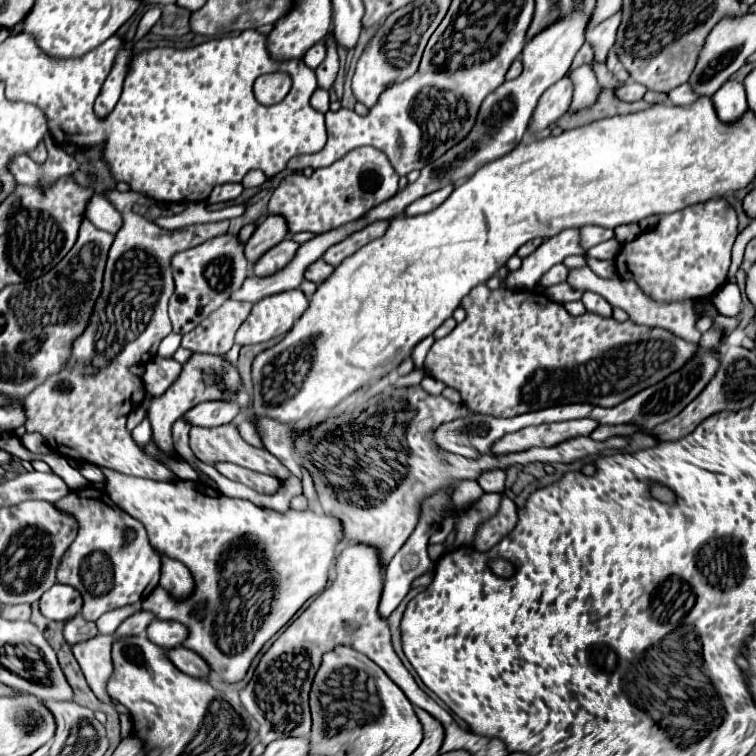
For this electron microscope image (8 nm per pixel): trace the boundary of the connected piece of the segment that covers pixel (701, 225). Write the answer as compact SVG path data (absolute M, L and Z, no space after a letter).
M725 198L701 202L697 206L687 206L685 210L663 216L661 222L647 232L641 232L633 242L623 244L619 256L615 258L617 274L623 280L635 280L637 286L649 294L653 302L681 302L709 298L725 282L731 266L731 248L737 238L737 214Z

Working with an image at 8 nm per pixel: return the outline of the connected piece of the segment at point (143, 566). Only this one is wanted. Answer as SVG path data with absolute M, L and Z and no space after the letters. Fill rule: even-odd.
M93 486L71 490L57 504L61 504L63 510L71 510L79 522L79 534L61 560L57 582L69 584L81 592L85 600L81 616L85 620L97 620L109 610L145 600L161 578L161 556L149 546L145 526L113 504L105 490ZM125 526L135 526L137 538L131 544L123 540Z

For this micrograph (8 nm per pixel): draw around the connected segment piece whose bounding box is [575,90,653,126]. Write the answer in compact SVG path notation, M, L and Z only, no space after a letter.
M603 90L599 100L595 102L595 106L591 106L589 110L585 112L579 112L575 116L575 122L577 126L581 124L587 124L587 122L593 122L593 120L601 120L601 118L609 118L609 116L617 116L617 114L631 114L631 112L639 112L639 110L645 110L653 104L647 104L647 102L633 102L633 104L625 104L617 98L613 98L613 90Z

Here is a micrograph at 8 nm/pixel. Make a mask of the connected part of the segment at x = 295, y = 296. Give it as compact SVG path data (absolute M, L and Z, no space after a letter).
M299 288L259 300L257 304L253 304L249 318L239 326L235 342L245 346L283 336L291 330L291 326L307 310L307 306L309 302Z

